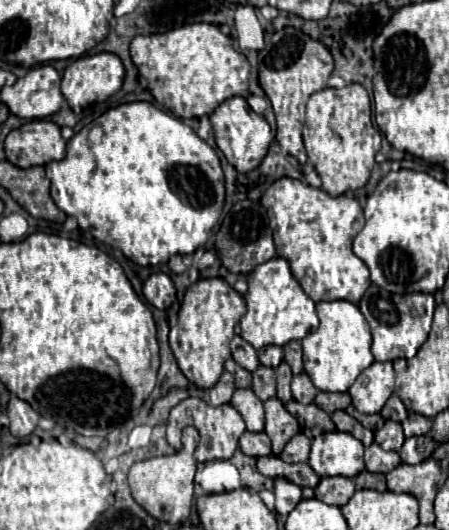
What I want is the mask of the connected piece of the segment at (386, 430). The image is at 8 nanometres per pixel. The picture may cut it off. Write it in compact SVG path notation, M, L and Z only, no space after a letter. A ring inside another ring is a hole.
M386 421L382 429L374 433L374 441L384 449L384 451L398 451L404 443L404 433L402 425L398 421Z

